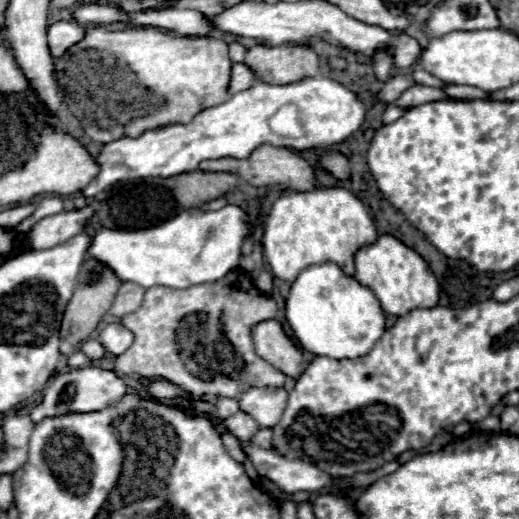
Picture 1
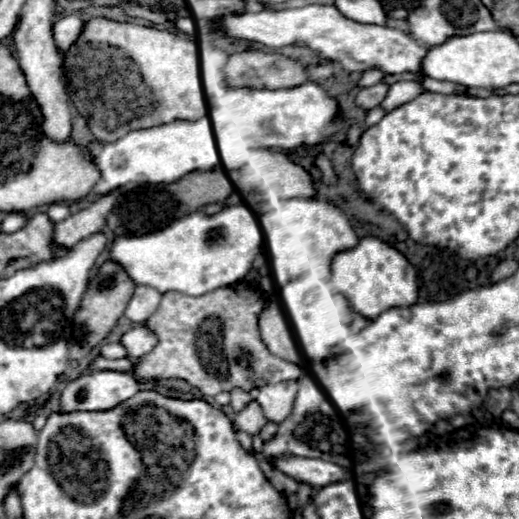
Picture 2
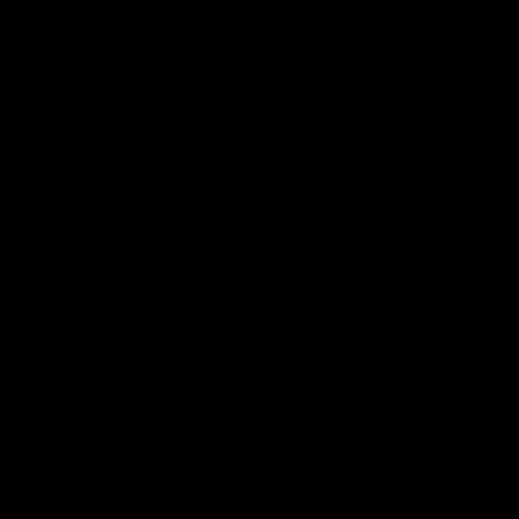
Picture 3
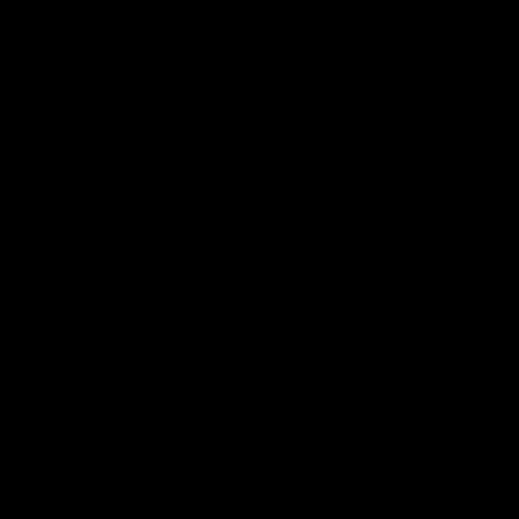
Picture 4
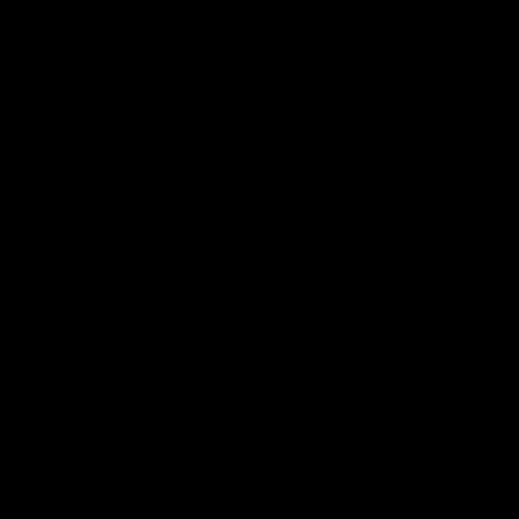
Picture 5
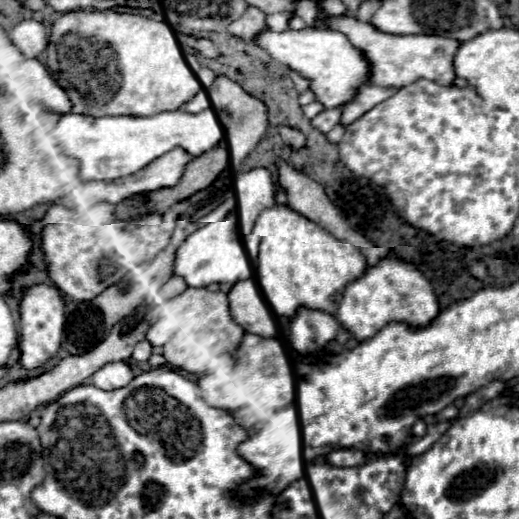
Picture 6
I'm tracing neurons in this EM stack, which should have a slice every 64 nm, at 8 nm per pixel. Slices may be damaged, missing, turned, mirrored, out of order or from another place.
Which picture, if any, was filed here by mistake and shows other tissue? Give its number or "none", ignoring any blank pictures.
none

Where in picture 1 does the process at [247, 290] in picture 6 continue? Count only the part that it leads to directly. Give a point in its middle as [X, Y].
[271, 344]

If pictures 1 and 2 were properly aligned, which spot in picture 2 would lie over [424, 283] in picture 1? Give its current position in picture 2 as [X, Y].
[403, 279]

